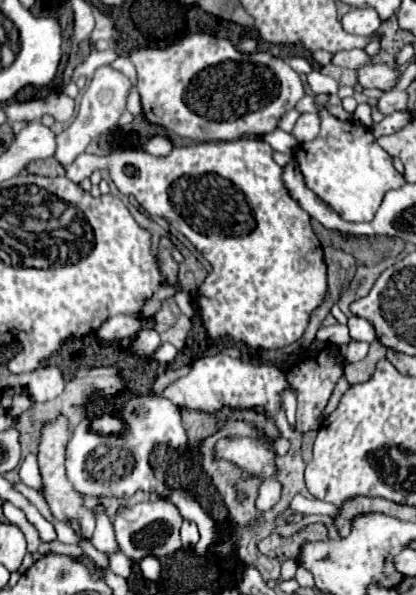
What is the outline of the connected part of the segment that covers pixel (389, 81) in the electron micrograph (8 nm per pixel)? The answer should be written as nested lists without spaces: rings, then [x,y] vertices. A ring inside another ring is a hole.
[[[368,64],[358,70],[358,80],[364,88],[378,88],[382,92],[390,90],[400,78],[398,68],[386,64]]]

